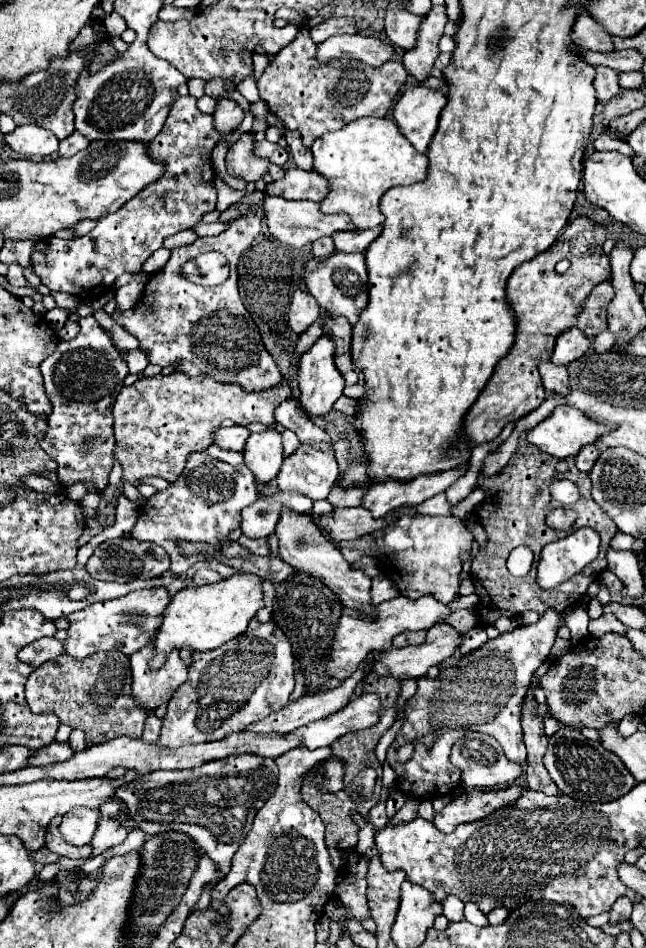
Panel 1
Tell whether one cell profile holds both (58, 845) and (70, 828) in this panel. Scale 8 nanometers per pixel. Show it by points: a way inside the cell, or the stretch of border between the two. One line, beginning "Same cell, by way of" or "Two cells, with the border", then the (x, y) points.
Two cells, with the border (58, 827), (60, 834), (63, 836), (63, 839), (67, 841), (67, 843), (70, 843), (71, 845), (75, 846), (84, 846), (91, 844)

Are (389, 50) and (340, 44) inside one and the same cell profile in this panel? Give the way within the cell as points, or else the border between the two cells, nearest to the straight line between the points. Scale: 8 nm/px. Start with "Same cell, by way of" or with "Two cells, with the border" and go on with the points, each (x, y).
Same cell, by way of (365, 45)

